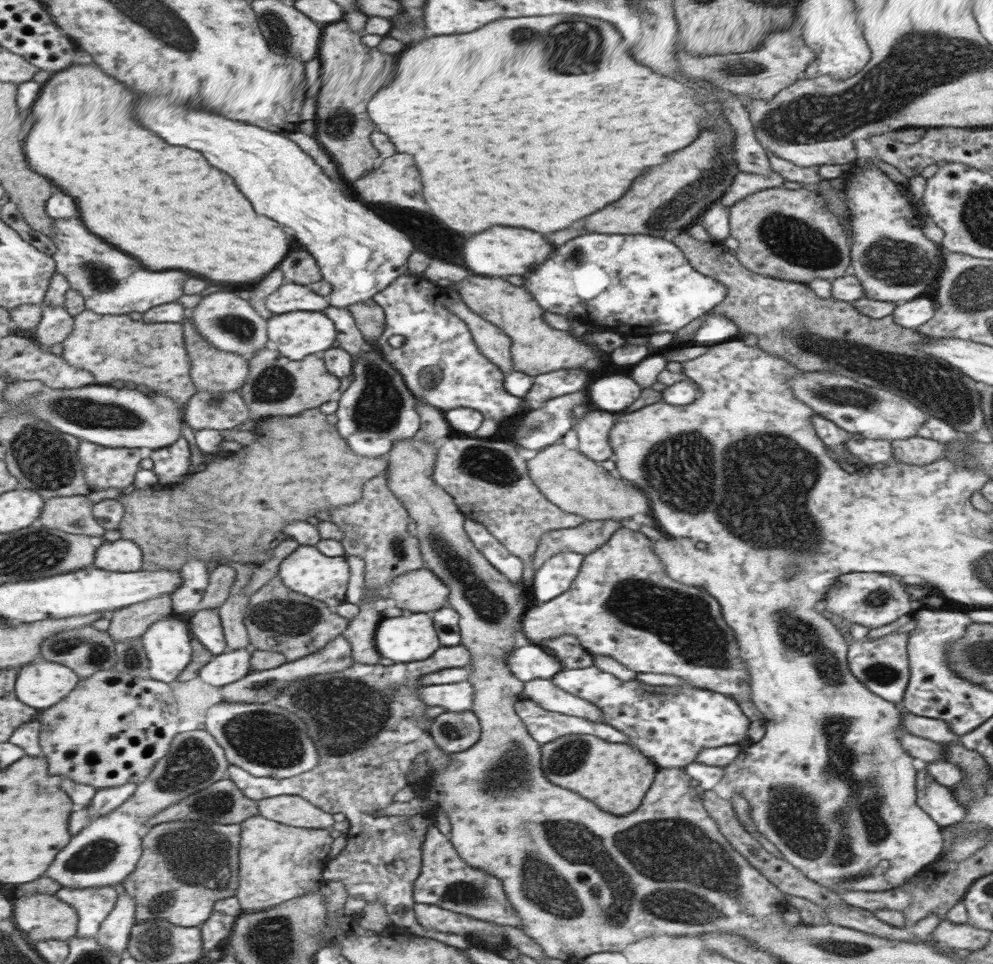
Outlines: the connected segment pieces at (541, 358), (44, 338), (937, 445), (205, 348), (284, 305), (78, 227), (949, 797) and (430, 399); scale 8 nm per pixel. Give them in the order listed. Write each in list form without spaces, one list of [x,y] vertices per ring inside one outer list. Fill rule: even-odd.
[[[470,276],[462,280],[460,296],[472,312],[500,328],[512,340],[512,371],[523,372],[531,377],[569,368],[594,372],[602,366],[602,360],[607,358],[592,348],[591,344],[575,338],[572,332],[551,328],[542,318],[546,310],[536,303],[534,297],[523,287],[512,286],[502,278]]]
[[[44,302],[41,307],[45,313],[35,338],[46,350],[51,351],[56,344],[64,345],[70,339],[70,335],[76,331],[77,317],[66,306],[48,307]]]
[[[914,436],[901,441],[890,441],[895,462],[906,464],[930,464],[943,458],[945,443]]]
[[[190,316],[186,318],[185,323],[185,341],[189,353],[193,357],[193,377],[197,382],[199,392],[214,394],[214,398],[226,398],[226,394],[234,394],[244,388],[249,380],[251,364],[244,355],[228,352],[219,349],[215,343],[206,340],[196,324],[192,322]]]
[[[290,283],[268,298],[268,307],[277,315],[305,311],[325,311],[330,307],[330,298],[321,296],[313,286]]]
[[[62,218],[55,222],[54,240],[59,246],[58,252],[53,256],[57,260],[58,273],[64,274],[71,283],[71,288],[78,290],[86,298],[87,309],[103,315],[127,315],[130,312],[148,312],[154,307],[180,302],[185,295],[184,284],[190,280],[188,274],[182,270],[168,270],[168,272],[150,272],[144,268],[138,258],[118,250],[116,246],[104,242],[104,238],[90,232],[90,228],[80,218]]]
[[[917,772],[917,803],[921,810],[944,828],[965,823],[967,810],[961,800],[954,795],[954,791],[942,786],[930,775],[930,772]]]
[[[402,275],[393,285],[378,293],[373,301],[385,311],[385,331],[377,341],[378,350],[403,376],[405,385],[415,398],[419,397],[423,402],[439,410],[472,408],[481,412],[485,419],[494,418],[501,422],[520,410],[522,398],[508,394],[501,367],[481,353],[465,319],[448,309],[449,291],[446,284],[432,283],[422,275]],[[392,336],[402,336],[404,338],[402,346],[392,347],[388,342]]]

